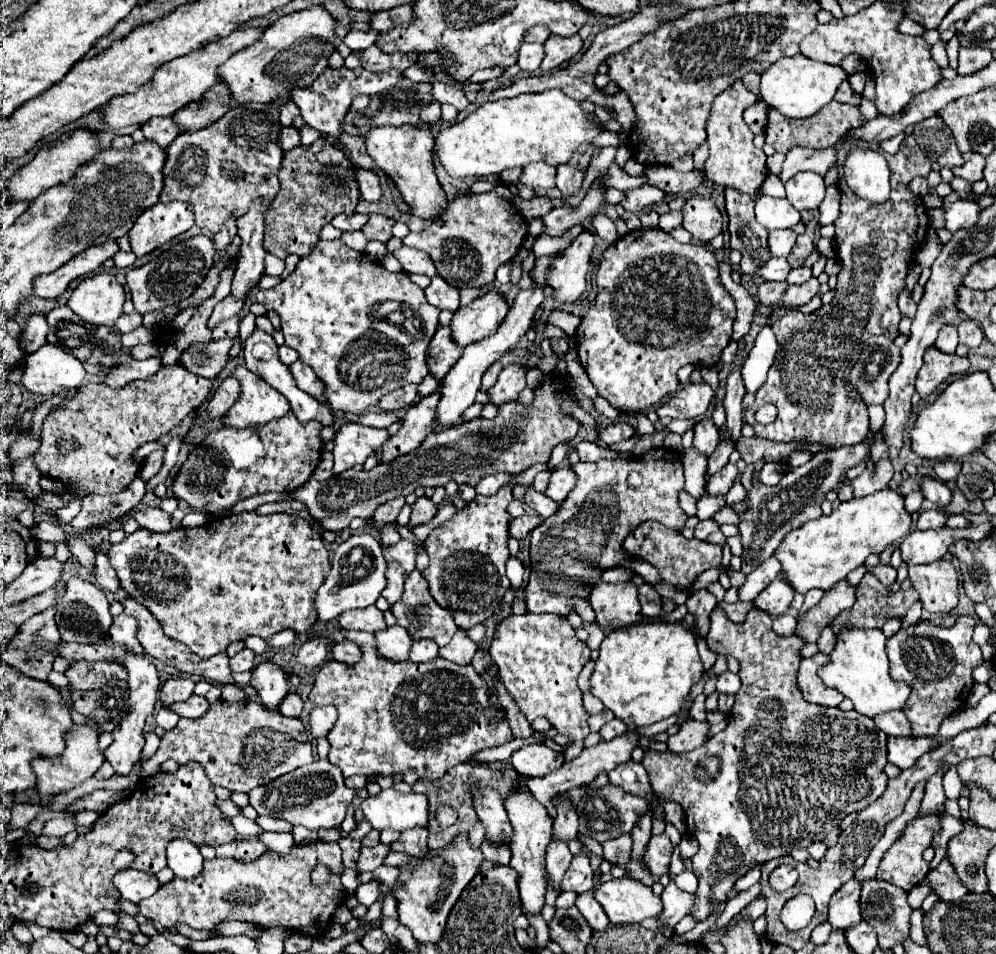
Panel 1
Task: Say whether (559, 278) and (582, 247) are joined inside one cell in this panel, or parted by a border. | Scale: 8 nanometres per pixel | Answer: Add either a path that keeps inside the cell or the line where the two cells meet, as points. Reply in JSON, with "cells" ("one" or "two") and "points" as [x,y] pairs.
{"cells":"one","points":[[573,264]]}

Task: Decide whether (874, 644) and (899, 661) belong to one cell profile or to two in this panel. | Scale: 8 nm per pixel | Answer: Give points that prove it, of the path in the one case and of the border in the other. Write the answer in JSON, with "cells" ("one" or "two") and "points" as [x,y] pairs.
{"cells":"two","points":[[887,638],[885,646],[889,661],[890,677],[894,681],[903,682],[903,684],[908,685],[911,691],[910,697],[907,698],[902,710]]}

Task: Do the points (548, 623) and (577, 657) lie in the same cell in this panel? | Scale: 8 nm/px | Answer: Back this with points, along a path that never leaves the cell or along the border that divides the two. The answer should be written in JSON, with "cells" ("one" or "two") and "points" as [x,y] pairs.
{"cells":"one","points":[[563,656]]}

